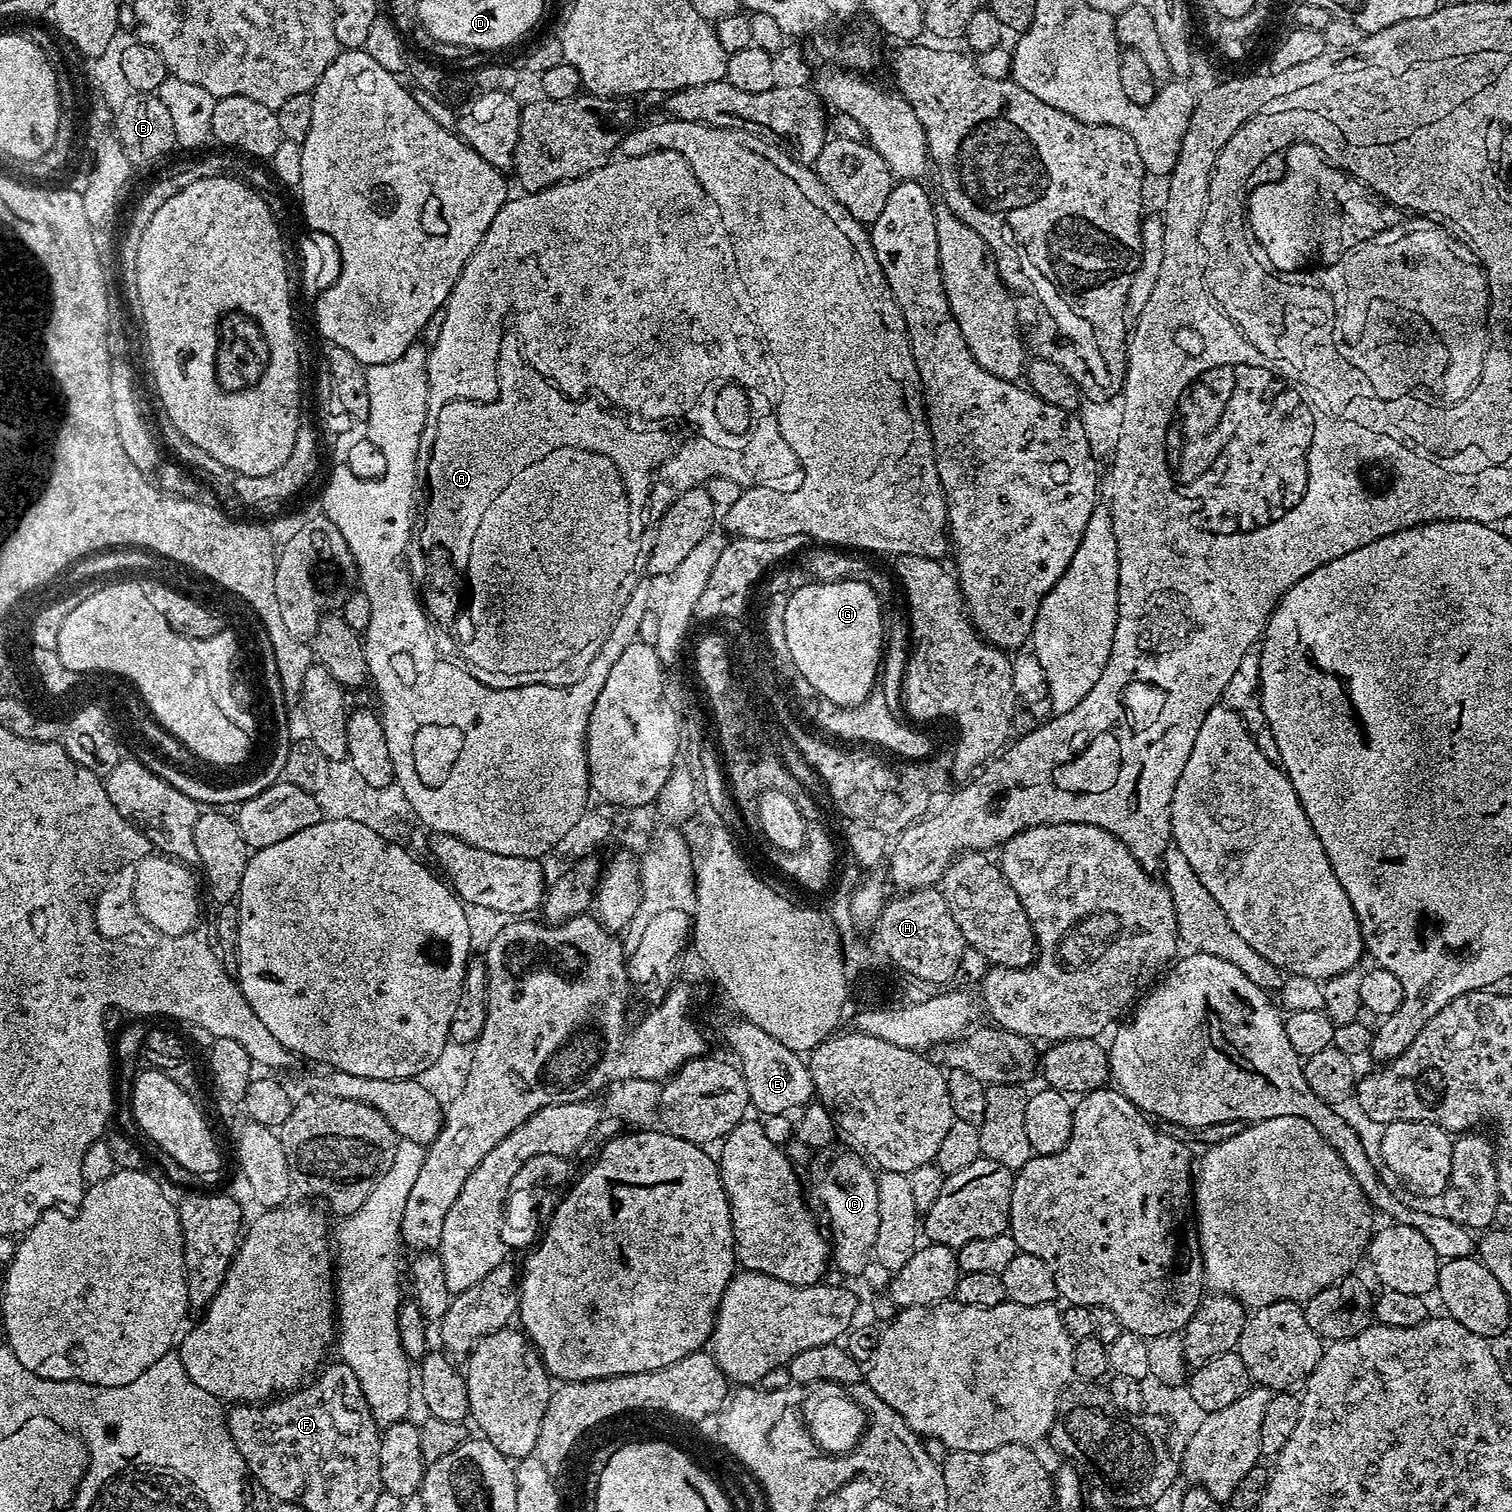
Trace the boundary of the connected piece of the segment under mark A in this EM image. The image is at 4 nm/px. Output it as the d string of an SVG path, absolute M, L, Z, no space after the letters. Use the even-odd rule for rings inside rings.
M506 346L501 364L500 391L496 400L489 404L452 400L441 412L435 413L436 433L432 436L432 453L428 456L426 487L426 494L432 497L432 505L425 498L415 501L416 519L412 523L411 538L406 549L406 563L409 576L418 585L441 655L458 656L456 658L461 661L469 660L464 662L473 669L481 668L496 676L521 676L521 681L549 684L555 688L565 688L578 682L582 674L590 670L590 662L594 662L598 650L602 650L602 642L606 642L618 614L622 614L626 598L630 598L636 589L632 584L632 564L636 564L636 536L640 536L640 503L648 500L654 469L662 460L662 455L656 449L654 433L631 428L624 421L627 419L623 415L614 414L611 407L595 402L600 403L592 398L563 396L549 380L542 379L531 365L518 358L512 347ZM454 555L458 566L466 573L471 592L470 604L458 604L458 586L454 586Z

